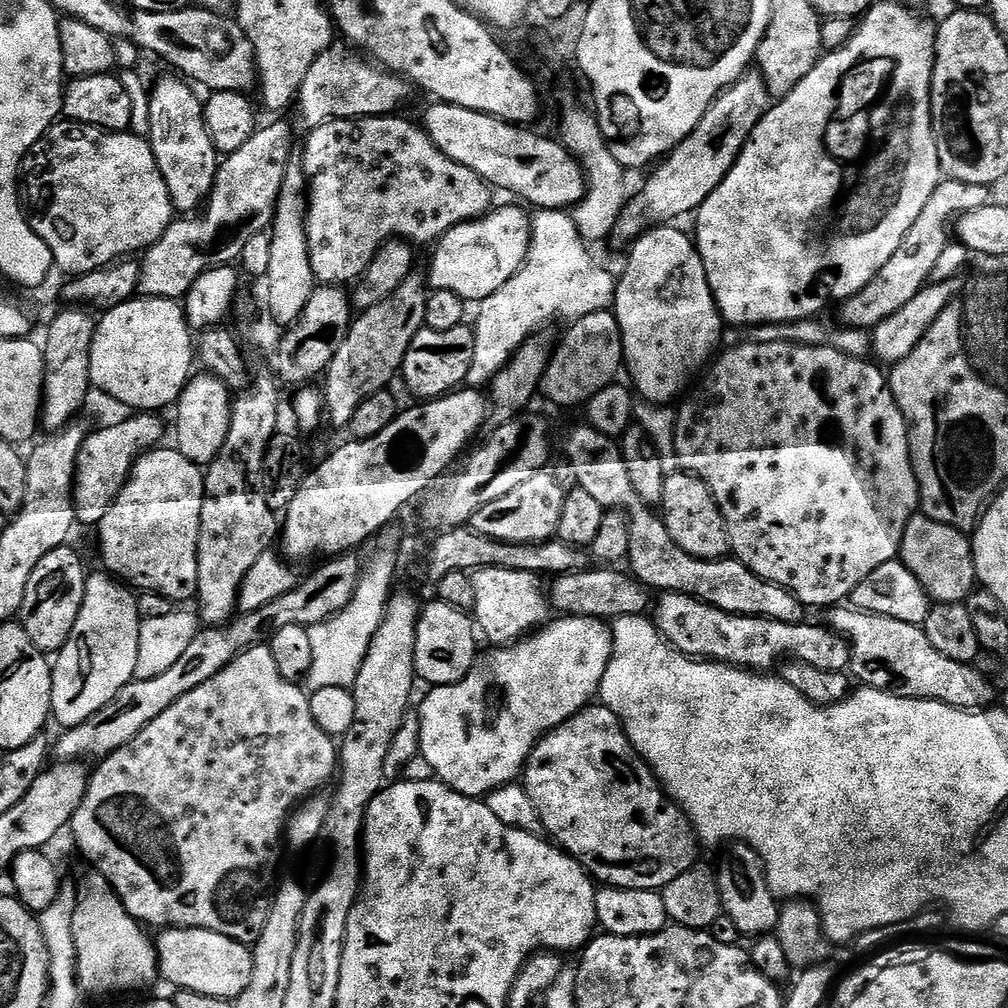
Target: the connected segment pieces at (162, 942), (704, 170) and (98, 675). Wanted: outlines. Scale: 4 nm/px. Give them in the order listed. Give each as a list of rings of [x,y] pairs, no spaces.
[[[165,928],[155,937],[154,955],[158,972],[173,984],[173,989],[194,990],[198,994],[210,994],[223,1000],[237,1000],[250,982],[250,970],[254,970],[252,948],[241,944],[226,934],[201,928]]]
[[[759,74],[741,76],[739,81],[733,84],[730,90],[725,91],[722,98],[717,99],[715,105],[709,108],[707,116],[702,118],[698,126],[694,126],[689,136],[659,161],[660,172],[654,173],[652,180],[645,182],[644,189],[627,201],[626,210],[620,214],[618,232],[628,236],[627,238],[635,238],[643,236],[647,229],[653,227],[654,222],[676,222],[683,212],[695,213],[700,204],[706,202],[710,194],[714,194],[725,172],[732,169],[733,162],[740,156],[740,150],[746,146],[748,133],[752,132],[757,122],[764,117],[769,104],[770,97],[768,87],[764,85],[764,77]]]
[[[99,571],[88,576],[78,622],[74,622],[74,630],[66,646],[52,664],[52,716],[64,730],[86,722],[90,714],[98,714],[98,710],[102,710],[102,706],[122,690],[122,686],[132,681],[134,666],[138,663],[138,634],[142,617],[137,593],[107,571]]]

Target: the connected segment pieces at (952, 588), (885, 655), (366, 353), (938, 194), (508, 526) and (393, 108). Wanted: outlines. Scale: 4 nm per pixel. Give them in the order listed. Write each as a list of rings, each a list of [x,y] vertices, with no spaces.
[[[917,514],[912,517],[904,531],[898,559],[914,578],[918,578],[936,604],[963,604],[977,587],[971,539],[954,526],[934,522],[929,516]]]
[[[833,606],[827,609],[827,627],[834,632],[839,632],[848,641],[852,650],[852,662],[850,672],[860,679],[861,685],[877,688],[883,692],[889,692],[902,698],[914,698],[915,700],[937,700],[943,704],[949,704],[955,708],[969,710],[984,710],[993,703],[993,681],[979,672],[972,664],[959,664],[954,658],[946,658],[946,654],[938,654],[934,646],[926,638],[923,627],[910,622],[902,622],[898,618],[879,616],[873,612],[857,612],[851,606]]]
[[[416,274],[405,278],[389,296],[372,308],[363,309],[353,319],[348,335],[336,347],[334,358],[322,380],[326,420],[340,430],[347,429],[354,410],[374,392],[389,387],[388,379],[401,371],[404,355],[414,338],[424,327],[428,292],[423,279]]]
[[[941,179],[934,194],[930,194],[930,202],[926,202],[926,210],[922,210],[918,222],[914,222],[894,258],[890,258],[890,262],[882,266],[882,270],[862,291],[839,305],[839,323],[849,328],[871,330],[890,318],[890,314],[898,314],[898,310],[902,310],[902,306],[906,306],[906,302],[910,302],[910,298],[914,298],[914,294],[921,292],[931,281],[934,265],[950,242],[950,225],[961,214],[973,212],[989,204],[988,192],[989,189],[982,184]]]
[[[539,470],[511,489],[508,494],[495,498],[488,505],[482,505],[473,514],[470,526],[478,534],[486,534],[488,538],[507,544],[540,544],[543,540],[553,539],[557,535],[565,495],[566,488],[563,488],[548,470]]]
[[[331,46],[318,54],[314,64],[306,70],[306,78],[302,78],[300,92],[294,101],[295,111],[300,111],[301,133],[307,134],[328,120],[393,115],[399,109],[398,103],[412,91],[403,77],[369,61],[366,63],[351,47],[343,47]]]

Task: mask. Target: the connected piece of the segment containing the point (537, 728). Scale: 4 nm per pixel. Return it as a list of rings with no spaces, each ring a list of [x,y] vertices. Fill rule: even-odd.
[[[561,615],[560,620],[551,619],[545,626],[533,630],[526,636],[519,637],[515,644],[506,644],[503,646],[492,646],[487,650],[488,653],[477,655],[476,662],[472,669],[462,678],[453,684],[441,684],[433,687],[432,692],[418,708],[420,720],[420,751],[419,755],[424,756],[427,762],[433,766],[435,779],[441,784],[452,788],[458,794],[463,796],[475,796],[483,798],[488,793],[493,792],[495,788],[501,788],[503,784],[511,784],[524,771],[524,764],[528,760],[532,748],[547,734],[562,722],[566,722],[574,714],[581,712],[583,708],[589,707],[597,699],[600,683],[606,674],[606,666],[612,657],[612,630],[605,621],[598,618],[586,618],[585,616]]]

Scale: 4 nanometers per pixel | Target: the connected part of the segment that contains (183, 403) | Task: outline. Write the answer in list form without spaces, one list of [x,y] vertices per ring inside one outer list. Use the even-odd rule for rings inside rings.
[[[211,374],[193,375],[174,405],[176,412],[175,447],[190,462],[201,466],[211,464],[212,459],[222,450],[226,442],[226,434],[230,428],[232,405],[234,403],[230,391],[222,381]]]

